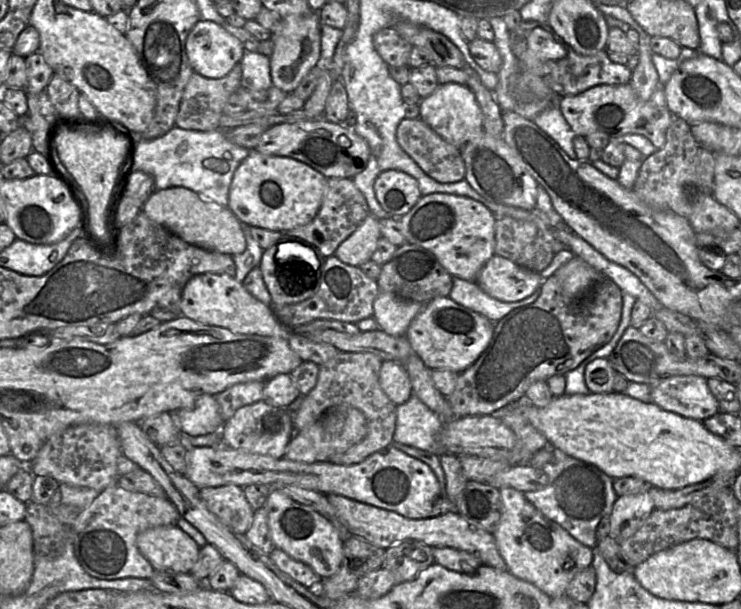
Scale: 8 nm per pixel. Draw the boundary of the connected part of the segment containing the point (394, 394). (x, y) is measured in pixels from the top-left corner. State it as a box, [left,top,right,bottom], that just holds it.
[379,361,412,406]

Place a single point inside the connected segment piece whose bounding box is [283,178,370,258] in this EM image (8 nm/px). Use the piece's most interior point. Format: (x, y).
(344, 207)

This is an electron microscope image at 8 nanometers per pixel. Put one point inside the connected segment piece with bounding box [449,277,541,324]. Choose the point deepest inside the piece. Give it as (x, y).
(466, 293)

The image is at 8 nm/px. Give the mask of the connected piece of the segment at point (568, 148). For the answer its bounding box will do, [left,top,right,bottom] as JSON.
[533,100,577,159]

